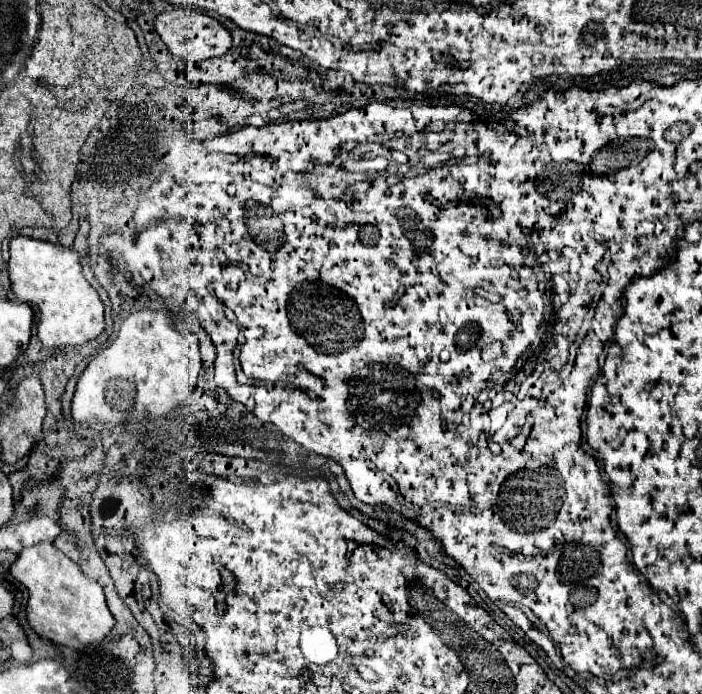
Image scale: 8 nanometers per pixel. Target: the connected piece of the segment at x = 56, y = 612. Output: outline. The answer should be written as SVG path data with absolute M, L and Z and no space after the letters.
M39 543L21 551L11 565L11 575L29 589L27 619L39 637L59 645L91 645L107 637L115 627L115 619L105 603L103 589L87 577L63 551L53 543Z

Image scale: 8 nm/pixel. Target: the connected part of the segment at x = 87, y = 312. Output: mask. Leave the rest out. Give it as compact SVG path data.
M23 235L11 239L9 251L11 257L7 265L11 289L19 301L39 307L41 319L37 325L37 335L45 347L83 345L103 333L103 303L99 293L83 277L77 251Z

